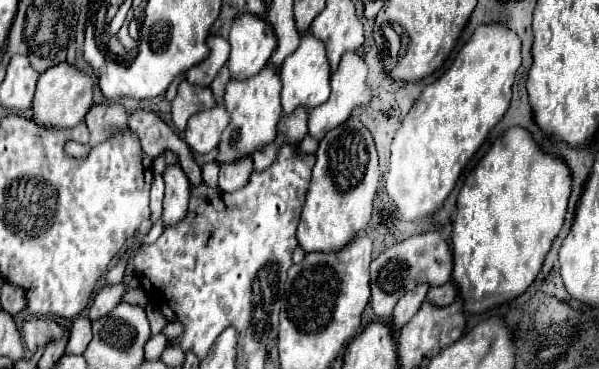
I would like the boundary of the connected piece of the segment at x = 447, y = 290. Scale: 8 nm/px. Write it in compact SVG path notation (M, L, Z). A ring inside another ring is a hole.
M445 283L441 287L431 287L427 301L437 307L447 307L457 301L457 287L453 283Z

